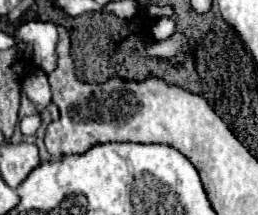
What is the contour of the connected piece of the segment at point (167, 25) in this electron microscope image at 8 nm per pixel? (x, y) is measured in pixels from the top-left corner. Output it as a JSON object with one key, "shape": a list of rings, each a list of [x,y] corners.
{"shape":[[[160,19],[154,27],[152,27],[152,35],[156,39],[166,39],[174,33],[174,23],[170,19]]]}

